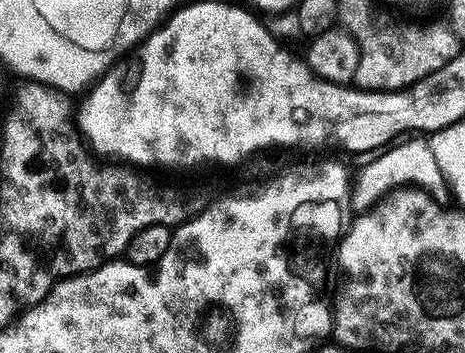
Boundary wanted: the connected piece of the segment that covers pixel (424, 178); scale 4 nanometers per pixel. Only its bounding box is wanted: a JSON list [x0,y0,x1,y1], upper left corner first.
[347,138,447,212]

